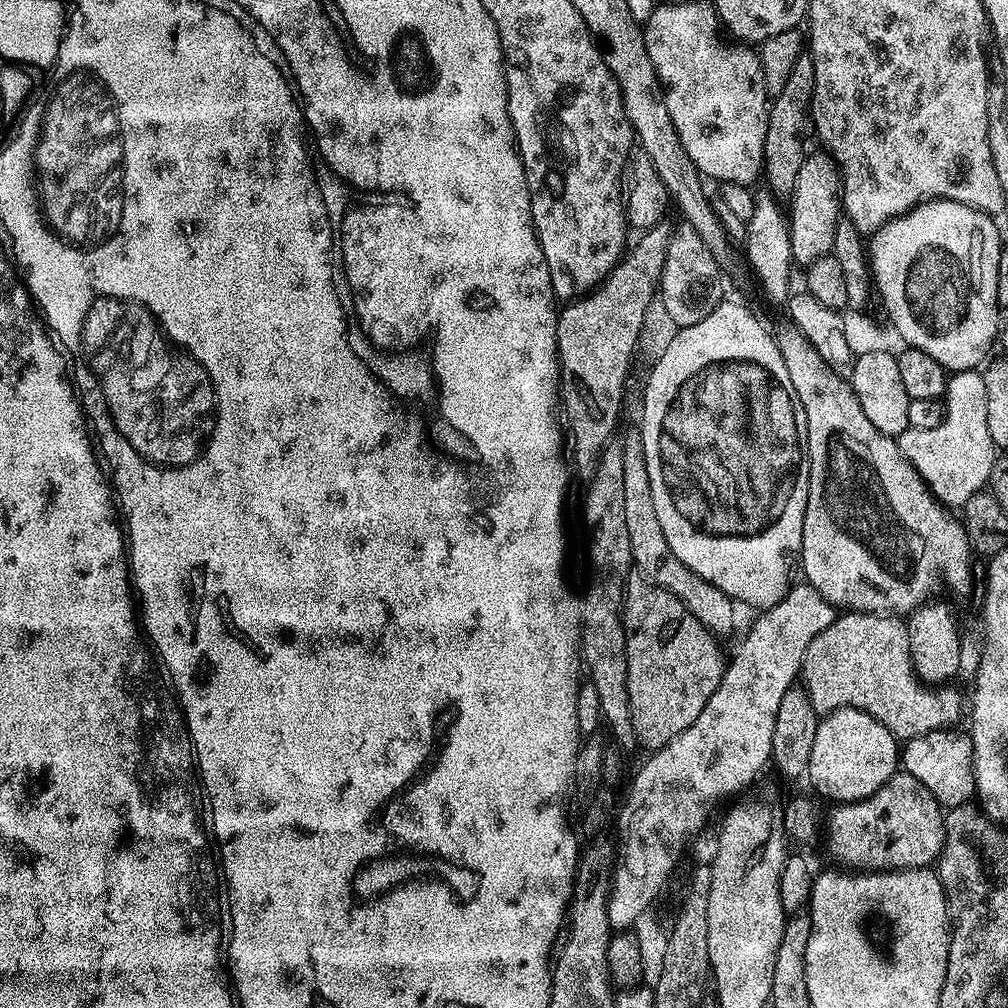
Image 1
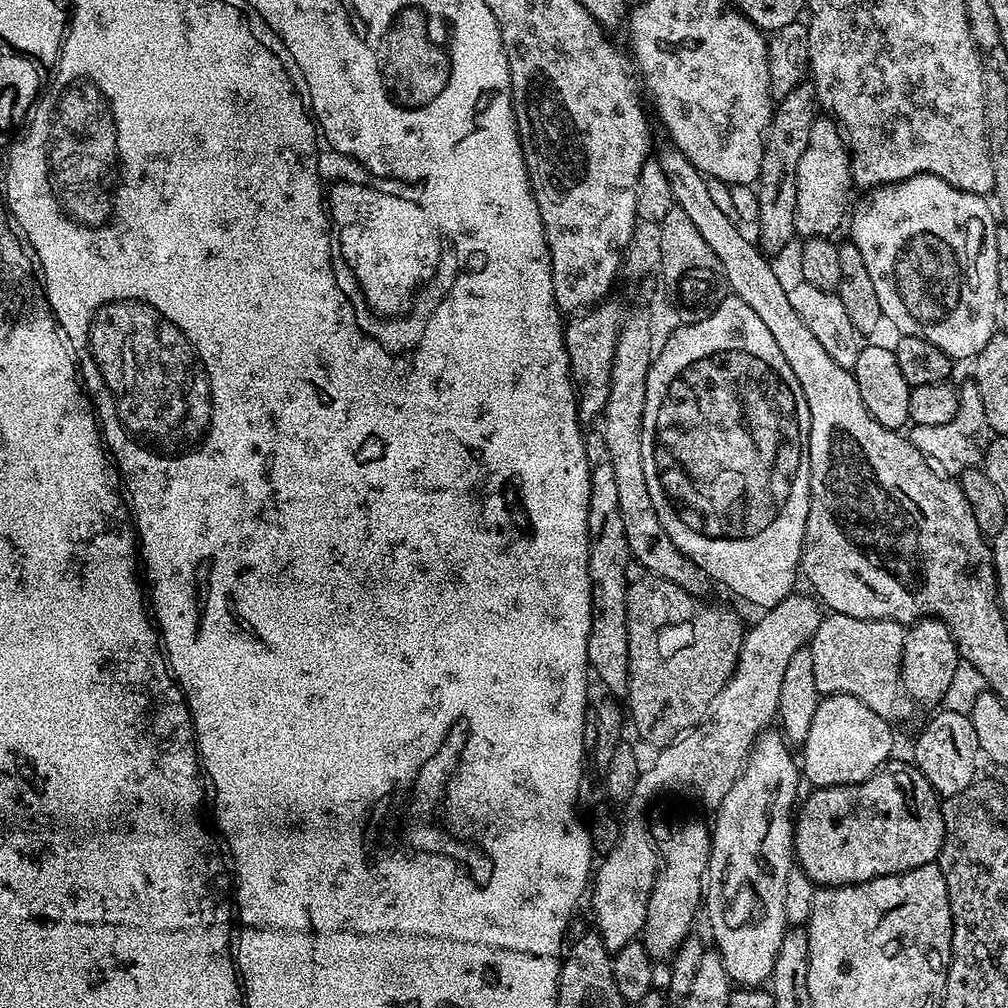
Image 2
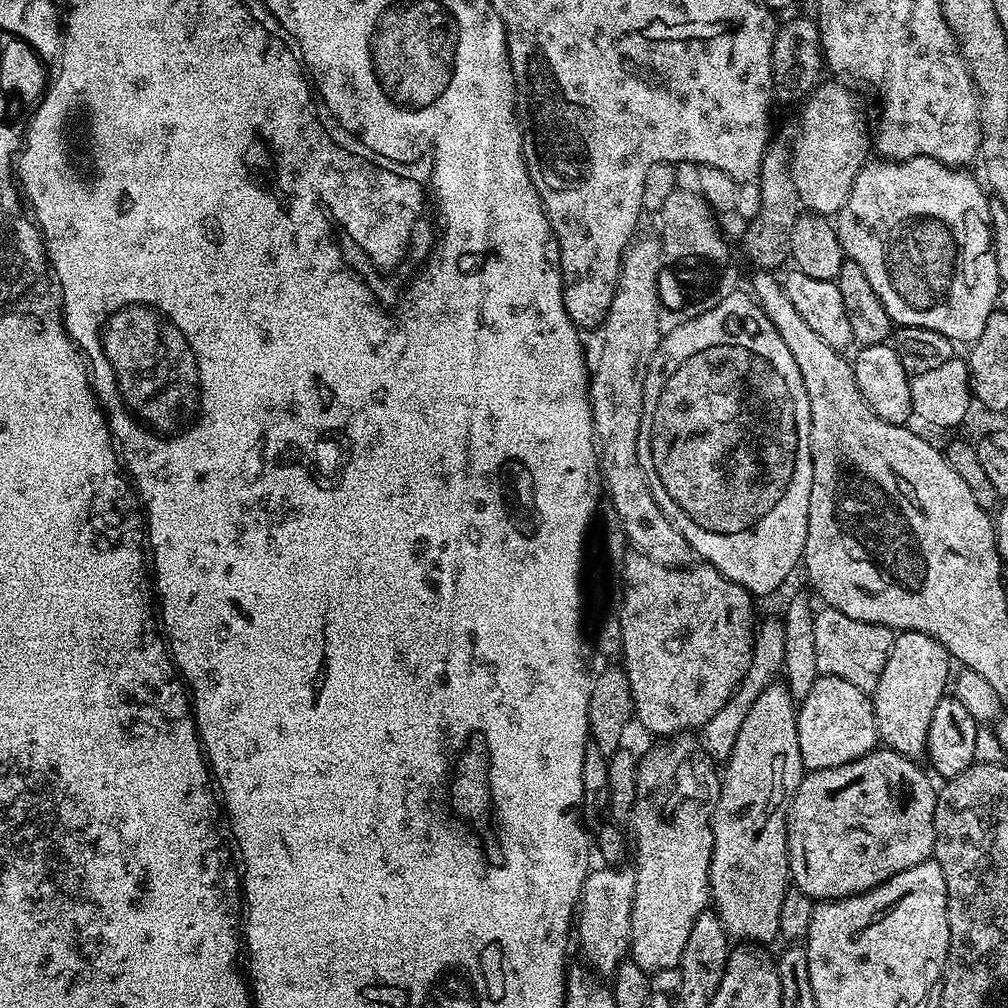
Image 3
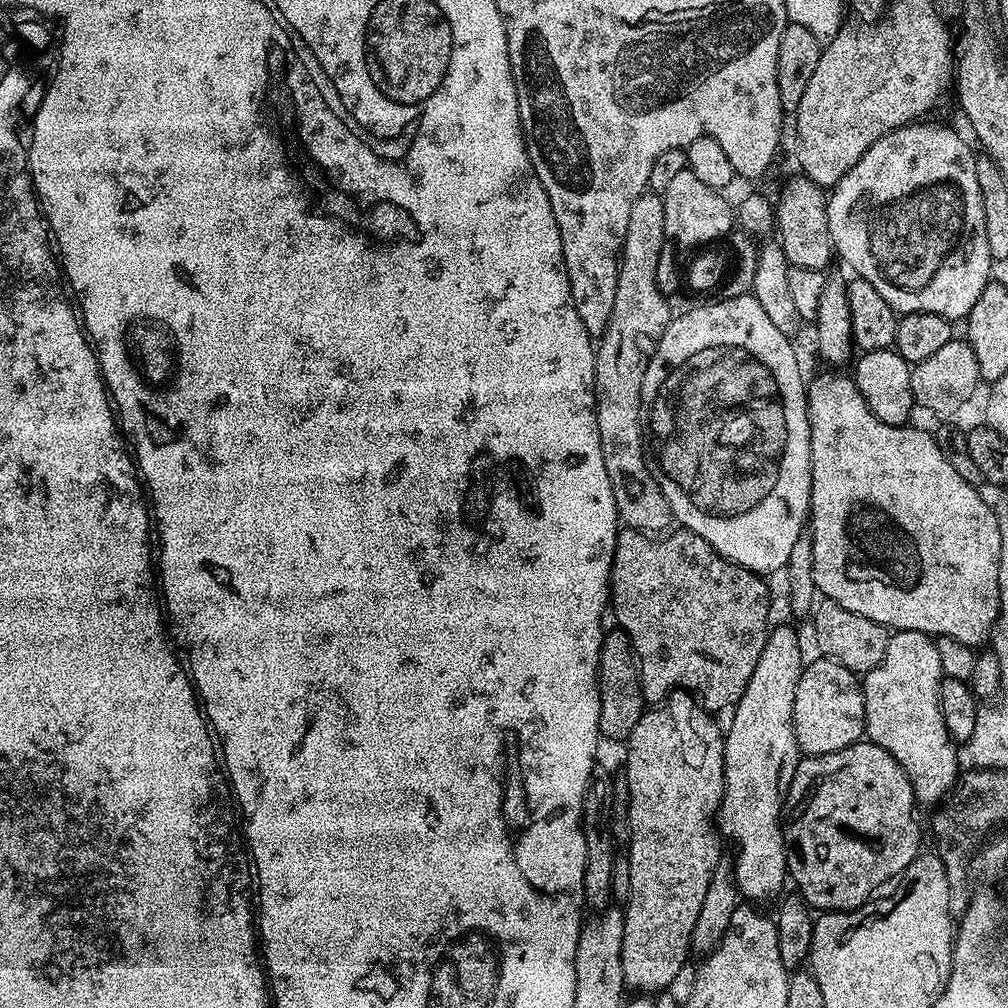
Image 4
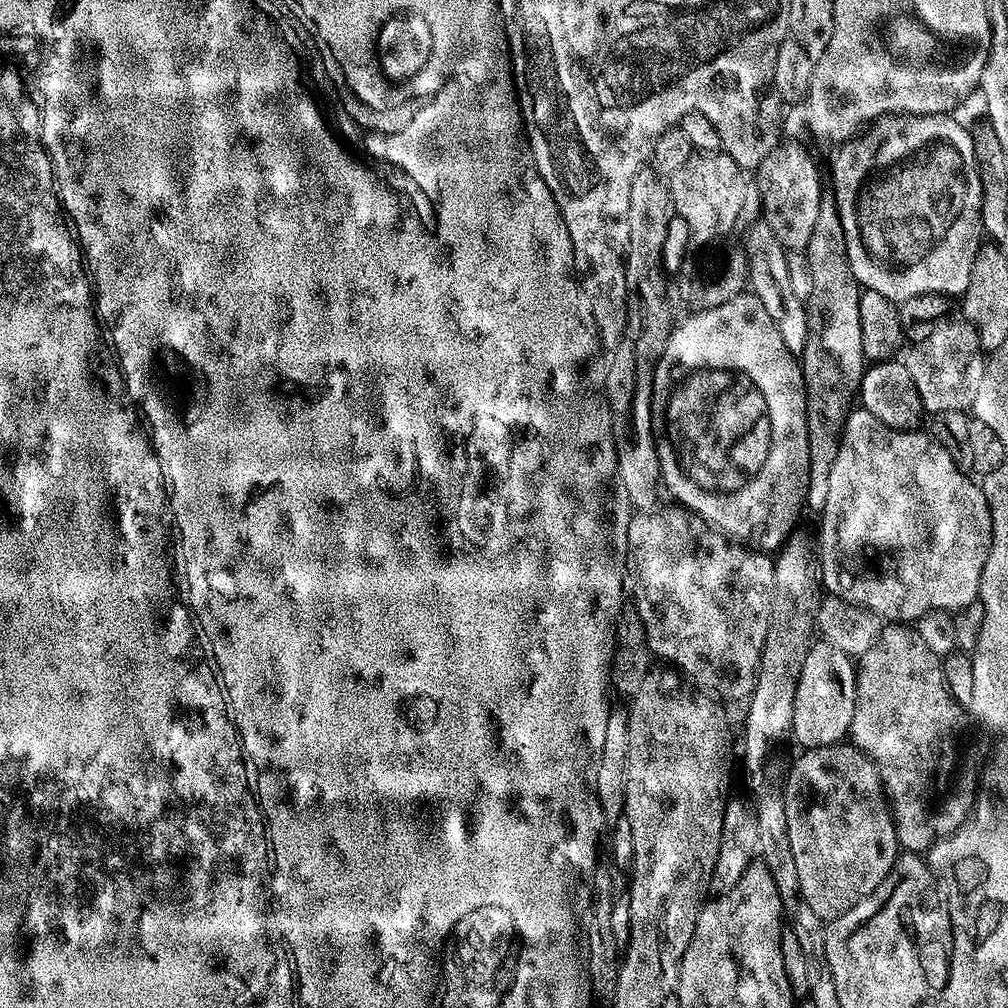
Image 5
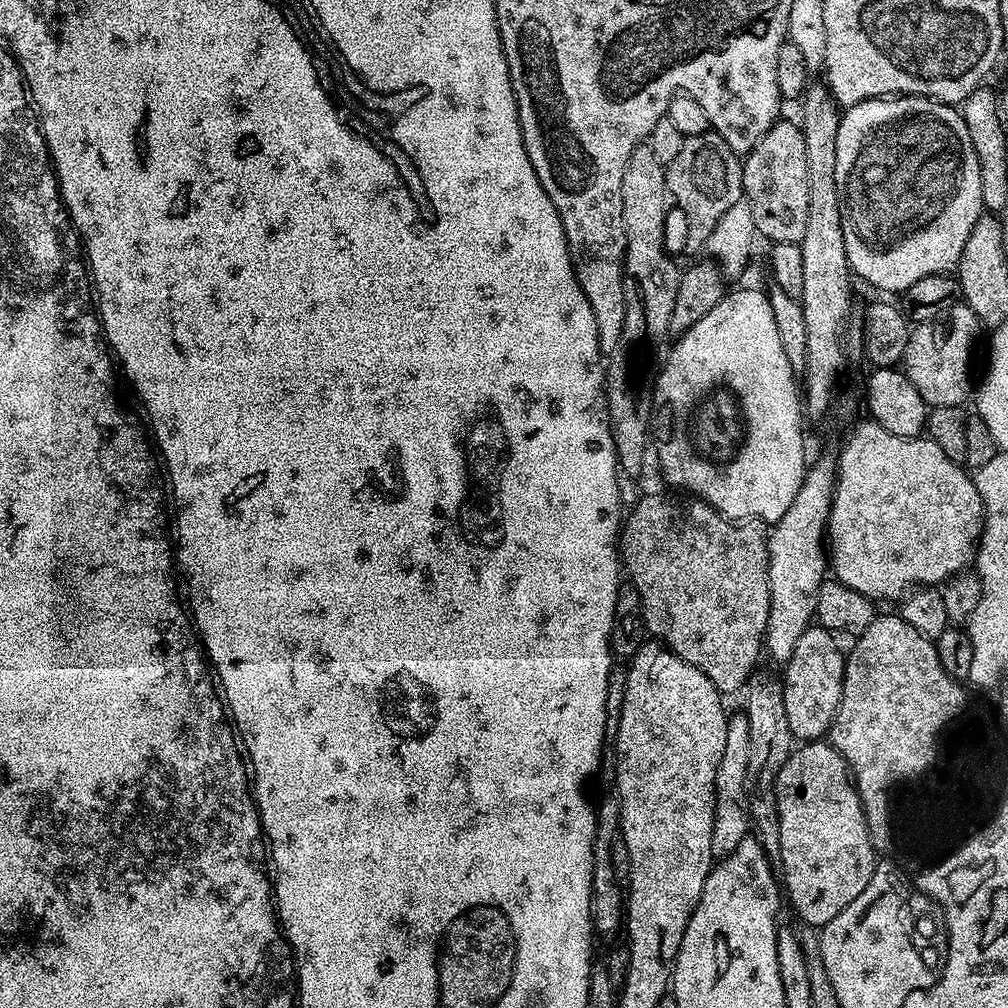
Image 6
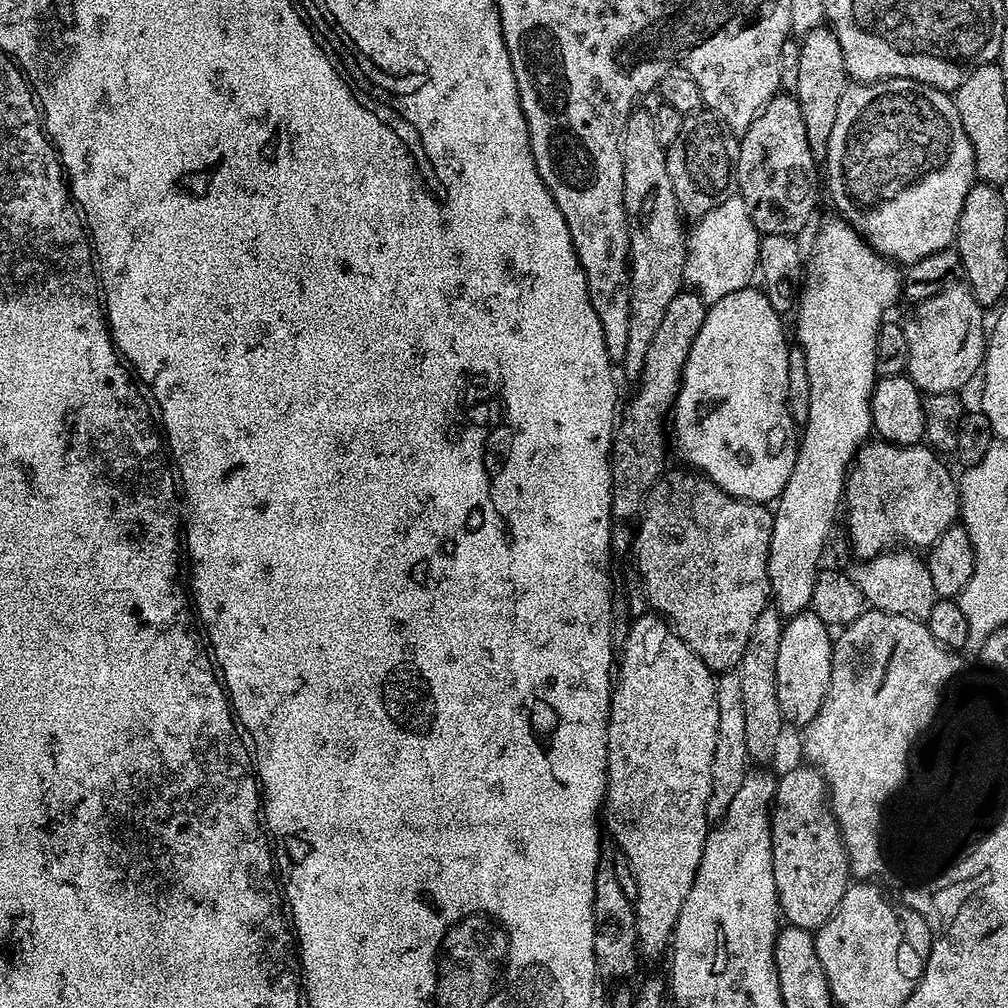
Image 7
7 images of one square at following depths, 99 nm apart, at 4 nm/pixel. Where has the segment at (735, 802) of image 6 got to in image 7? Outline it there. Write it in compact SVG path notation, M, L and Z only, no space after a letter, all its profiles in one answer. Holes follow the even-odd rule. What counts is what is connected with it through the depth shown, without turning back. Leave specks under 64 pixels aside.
M735 671L723 673L716 681L716 701L718 702L718 742L714 746L712 763L712 789L708 799L708 819L719 822L730 802L742 787L746 773L750 768L746 750L746 706L742 703L742 682Z

